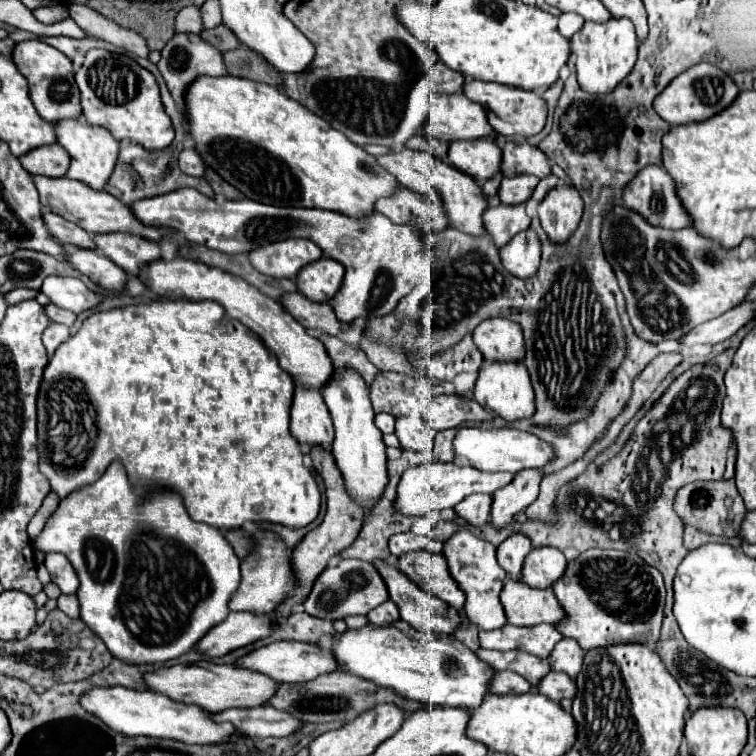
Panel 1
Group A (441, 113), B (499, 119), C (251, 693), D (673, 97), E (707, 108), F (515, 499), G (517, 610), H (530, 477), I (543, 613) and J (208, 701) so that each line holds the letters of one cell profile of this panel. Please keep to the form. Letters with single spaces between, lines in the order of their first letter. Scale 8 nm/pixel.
A
B
C J
D E
F H
G I

